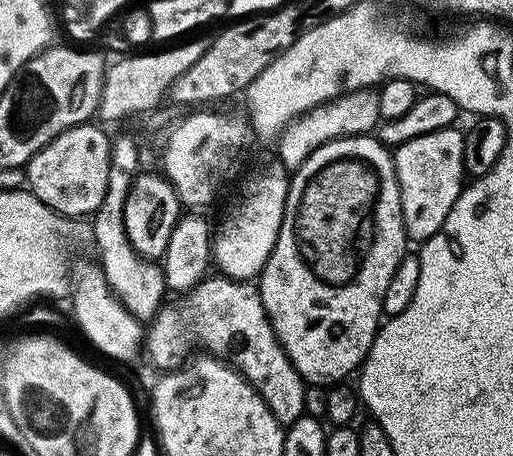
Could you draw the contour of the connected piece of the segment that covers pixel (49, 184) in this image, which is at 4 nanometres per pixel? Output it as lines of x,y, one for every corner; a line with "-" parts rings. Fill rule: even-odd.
95,123
69,127
69,131
61,131
57,139
41,147
41,151
34,153
26,163
26,188
64,219
90,218
97,207
101,207
101,199
105,199
105,187
109,187
112,138
98,127
103,128

